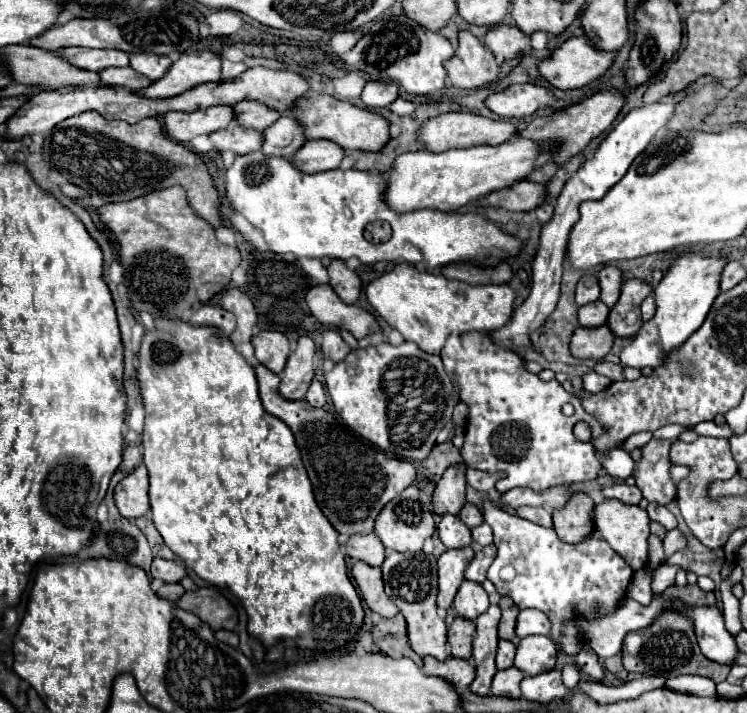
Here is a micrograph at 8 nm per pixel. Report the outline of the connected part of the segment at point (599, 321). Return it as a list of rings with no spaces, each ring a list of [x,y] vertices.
[[[601,300],[579,308],[579,324],[585,328],[603,326],[607,322],[607,316],[609,316],[609,308]]]

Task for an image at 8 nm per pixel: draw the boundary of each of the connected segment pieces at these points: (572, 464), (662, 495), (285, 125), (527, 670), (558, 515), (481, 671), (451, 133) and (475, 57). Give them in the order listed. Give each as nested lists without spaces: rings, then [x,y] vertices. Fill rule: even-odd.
[[[467,332],[449,336],[443,350],[443,368],[457,376],[461,388],[461,402],[469,406],[465,426],[465,442],[459,450],[469,468],[489,474],[507,472],[507,478],[497,480],[495,488],[503,494],[511,488],[545,490],[557,484],[573,484],[595,480],[601,464],[591,442],[581,442],[573,434],[577,422],[587,422],[591,436],[603,434],[599,422],[587,414],[575,394],[565,392],[557,382],[543,382],[537,374],[525,368],[525,360],[511,348],[493,342],[489,332]],[[573,404],[575,414],[563,416],[561,406]]]
[[[651,438],[641,448],[641,460],[633,468],[633,478],[637,480],[637,488],[643,492],[643,498],[663,506],[667,506],[677,494],[675,482],[669,474],[669,448],[669,440]]]
[[[281,116],[273,126],[269,126],[263,132],[263,136],[265,142],[261,150],[265,154],[275,154],[285,158],[291,158],[307,142],[305,128],[293,116]]]
[[[527,636],[517,644],[515,666],[527,676],[537,676],[553,670],[557,654],[559,650],[549,636]]]
[[[579,492],[569,498],[565,508],[553,512],[553,530],[557,532],[561,542],[577,544],[583,542],[593,534],[593,522],[591,522],[591,510],[595,508],[595,502]]]
[[[491,604],[487,612],[483,612],[477,620],[477,632],[475,632],[475,640],[473,640],[473,660],[475,660],[475,668],[477,668],[477,676],[473,680],[473,684],[469,686],[473,694],[479,696],[487,696],[491,690],[491,680],[497,672],[495,668],[495,652],[497,652],[497,624],[501,618],[501,610],[497,604]]]
[[[451,112],[443,114],[437,118],[431,118],[421,126],[419,140],[423,146],[431,152],[445,152],[451,148],[469,148],[469,146],[479,146],[479,144],[503,144],[519,134],[519,126],[509,122],[509,120],[489,120],[477,114],[463,114],[463,112]]]
[[[459,32],[459,46],[455,54],[445,62],[445,70],[455,88],[475,90],[491,84],[499,76],[499,64],[491,50],[487,50],[479,38],[471,32]]]

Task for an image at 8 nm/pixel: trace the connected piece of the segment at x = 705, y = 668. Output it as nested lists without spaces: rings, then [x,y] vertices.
[[[665,610],[663,614],[659,614],[659,620],[647,626],[647,630],[637,630],[627,634],[627,638],[623,640],[623,666],[627,672],[639,672],[663,678],[697,674],[711,678],[715,684],[723,682],[729,674],[729,666],[721,666],[703,658],[693,632],[693,622],[687,616],[679,614],[677,610]]]

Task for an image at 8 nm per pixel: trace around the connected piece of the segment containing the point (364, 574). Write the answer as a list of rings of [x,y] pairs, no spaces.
[[[355,562],[351,568],[351,576],[357,584],[357,590],[363,598],[363,602],[377,614],[391,618],[399,612],[399,608],[387,598],[383,590],[383,580],[381,580],[381,568],[373,568],[363,562]]]

